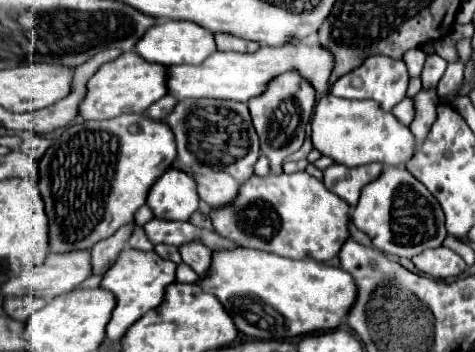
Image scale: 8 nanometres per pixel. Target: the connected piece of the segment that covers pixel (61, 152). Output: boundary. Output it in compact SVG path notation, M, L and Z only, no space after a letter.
M124 114L112 120L78 120L66 128L38 164L38 188L48 216L50 252L90 250L96 242L112 236L120 226L130 224L134 220L134 212L146 202L150 186L172 166L174 160L176 144L172 130L142 114Z

